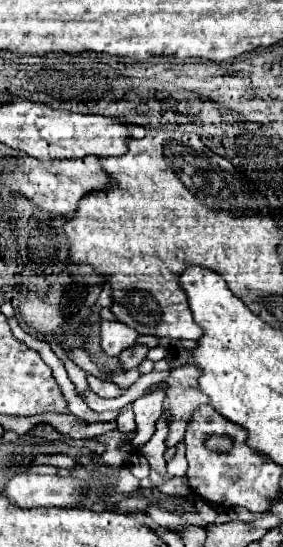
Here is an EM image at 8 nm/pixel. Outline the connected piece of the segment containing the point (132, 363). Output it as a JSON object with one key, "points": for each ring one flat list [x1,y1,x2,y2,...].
{"points":[[134,345,134,347,124,349,124,351,118,355,122,369,126,369,126,371,128,371,128,369,136,369,136,367,146,359,146,353,148,353,148,347,144,347,144,345]]}

